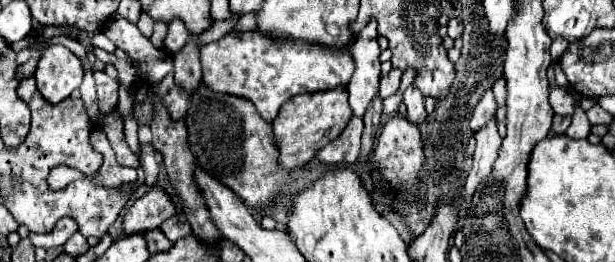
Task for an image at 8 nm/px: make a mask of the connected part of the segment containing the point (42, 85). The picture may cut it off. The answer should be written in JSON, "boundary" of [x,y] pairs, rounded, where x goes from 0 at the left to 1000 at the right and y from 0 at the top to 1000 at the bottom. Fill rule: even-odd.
{"boundary":[[[83,172],[73,187],[60,271],[60,340],[73,385],[93,401],[132,324],[135,256],[132,233],[102,172]]]}

